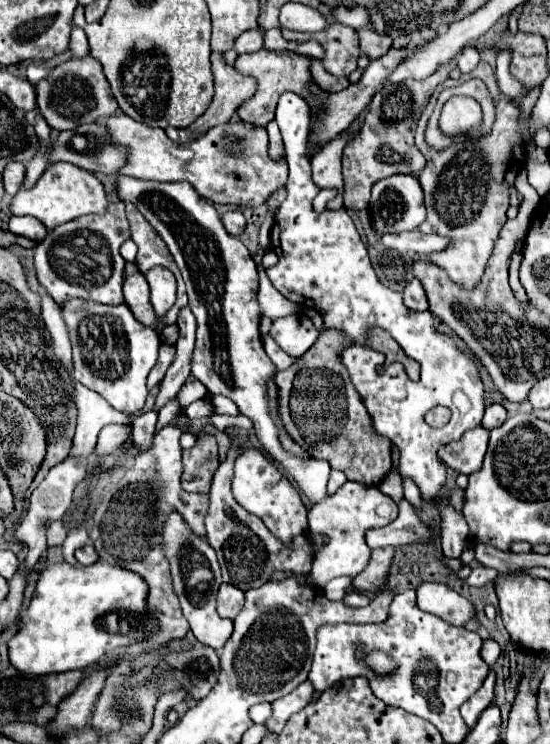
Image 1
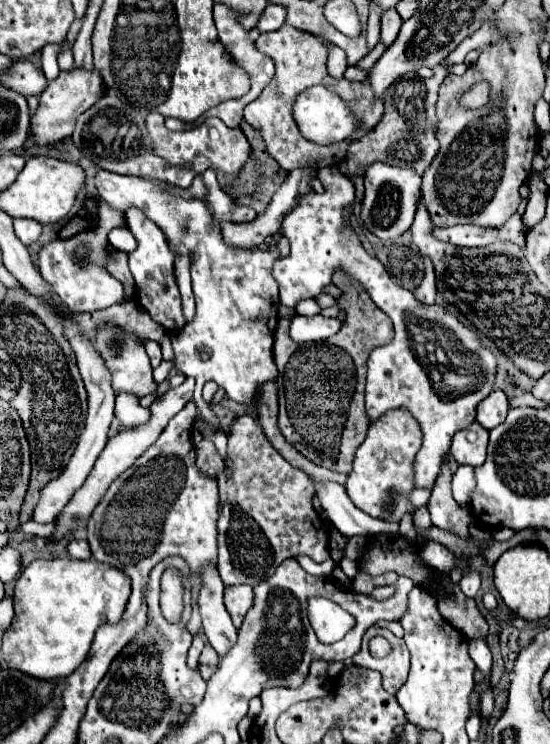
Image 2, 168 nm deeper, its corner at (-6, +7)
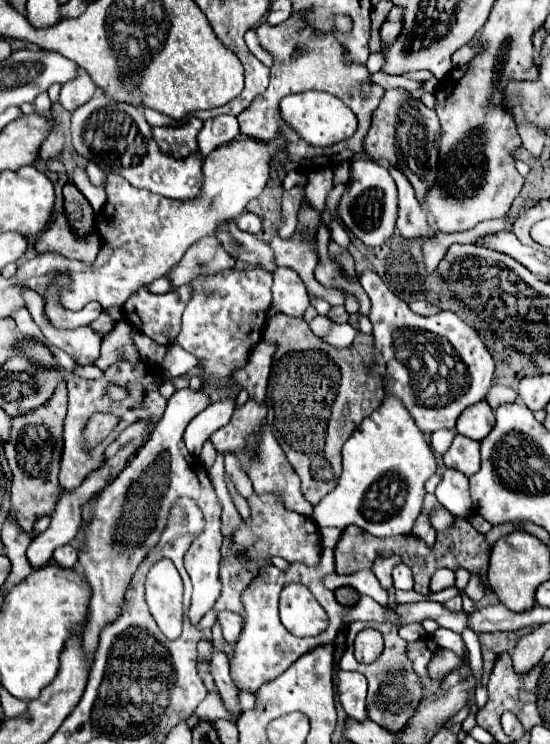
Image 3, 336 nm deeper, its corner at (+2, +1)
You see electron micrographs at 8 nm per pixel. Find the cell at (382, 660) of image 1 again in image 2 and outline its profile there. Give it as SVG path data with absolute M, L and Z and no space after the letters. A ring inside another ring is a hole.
M376 626L368 628L368 632L364 634L364 640L362 640L362 648L356 656L352 656L352 660L358 666L374 668L376 672L380 672L384 690L388 690L392 694L404 684L404 680L408 678L408 670L410 670L410 654L408 654L408 648L406 648L404 640L396 638L390 630L376 628ZM374 636L382 636L392 644L392 652L386 658L372 658L370 650L368 650L368 642Z

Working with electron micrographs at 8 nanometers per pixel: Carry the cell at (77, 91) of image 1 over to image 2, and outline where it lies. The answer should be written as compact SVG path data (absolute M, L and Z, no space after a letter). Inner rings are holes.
M74 66L68 72L60 72L60 76L56 80L52 80L46 86L46 90L40 94L40 106L38 106L36 114L32 116L30 132L36 136L38 144L46 146L50 142L68 138L74 132L76 118L80 114L84 114L88 108L92 108L92 104L96 104L104 96L104 90L106 90L106 86L104 86L104 80L98 70L86 70L86 68Z

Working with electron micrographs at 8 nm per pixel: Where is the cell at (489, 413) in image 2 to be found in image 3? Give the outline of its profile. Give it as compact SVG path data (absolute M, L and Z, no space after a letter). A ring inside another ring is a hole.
M486 400L478 402L476 406L468 406L468 410L464 410L464 414L460 414L458 422L456 422L456 432L464 434L472 440L482 440L490 434L492 426L494 426L494 412L488 406Z

